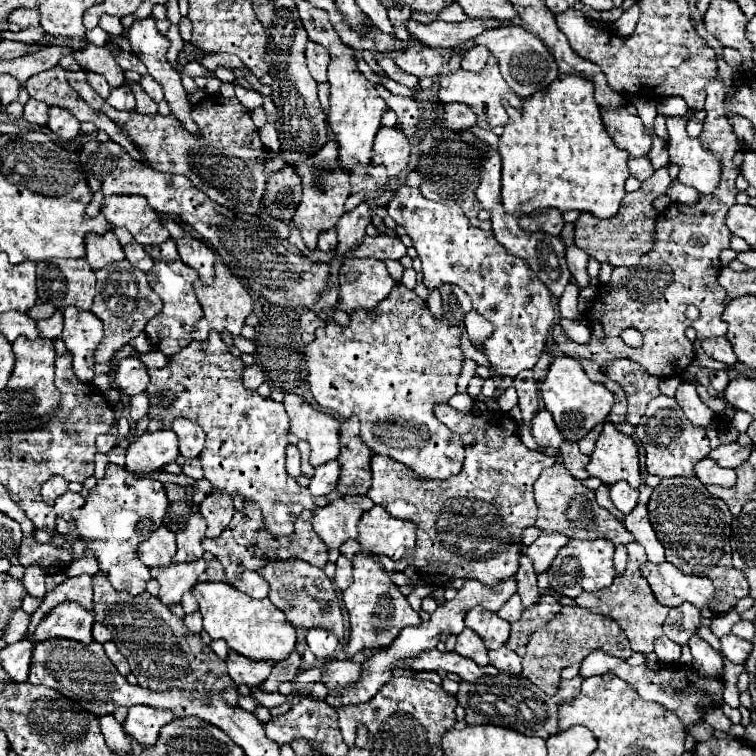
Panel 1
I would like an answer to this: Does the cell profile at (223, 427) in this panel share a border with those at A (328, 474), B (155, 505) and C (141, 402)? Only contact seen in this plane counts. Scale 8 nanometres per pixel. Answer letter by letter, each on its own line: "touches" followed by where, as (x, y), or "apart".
A: touches (315, 495)
B: apart
C: touches (149, 402)

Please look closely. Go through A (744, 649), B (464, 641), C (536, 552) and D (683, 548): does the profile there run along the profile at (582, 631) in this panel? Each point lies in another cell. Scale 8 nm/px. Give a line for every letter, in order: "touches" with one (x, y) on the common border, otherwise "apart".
A: apart
B: apart
C: apart
D: apart

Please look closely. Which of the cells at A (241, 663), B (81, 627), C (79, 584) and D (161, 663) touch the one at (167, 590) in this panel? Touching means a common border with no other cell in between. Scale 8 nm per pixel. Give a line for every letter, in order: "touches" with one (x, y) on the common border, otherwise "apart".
A: apart
B: apart
C: apart
D: touches (162, 601)

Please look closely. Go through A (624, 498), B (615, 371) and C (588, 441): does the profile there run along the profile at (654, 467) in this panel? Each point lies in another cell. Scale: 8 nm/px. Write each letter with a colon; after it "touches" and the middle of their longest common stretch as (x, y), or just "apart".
A: apart
B: touches (645, 408)
C: apart

